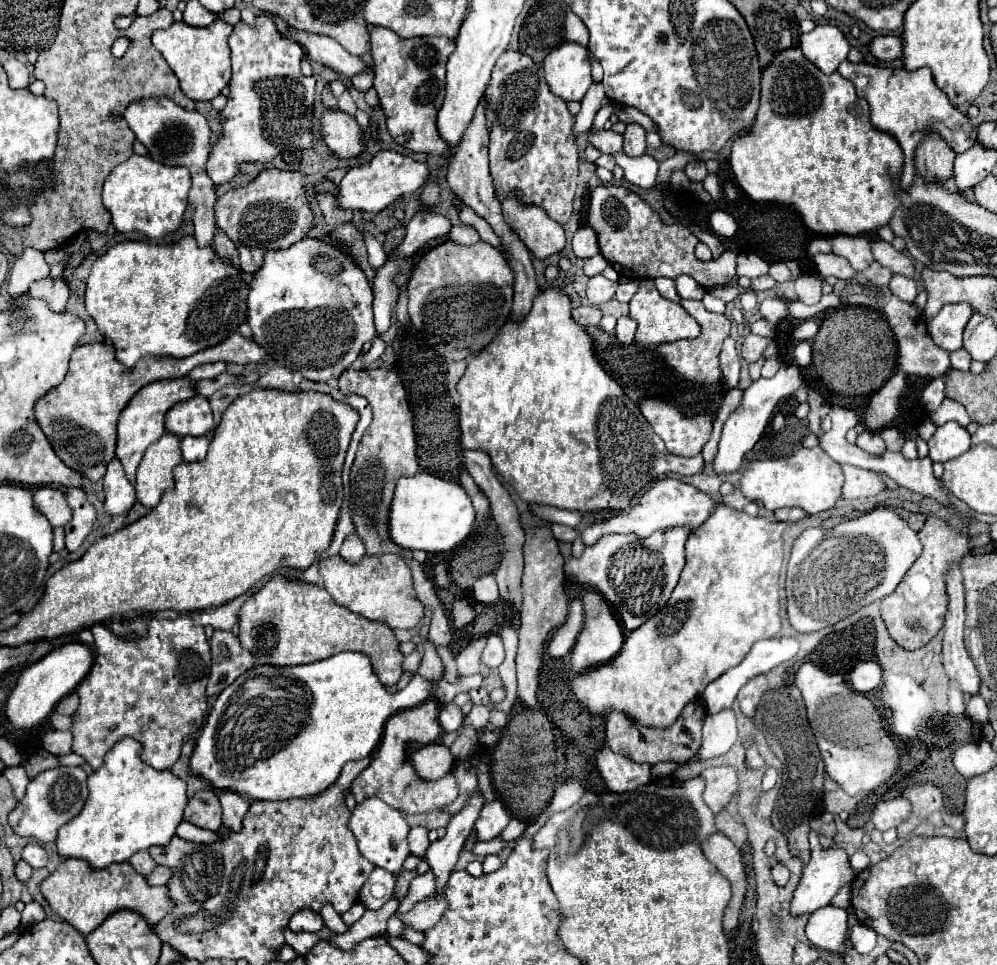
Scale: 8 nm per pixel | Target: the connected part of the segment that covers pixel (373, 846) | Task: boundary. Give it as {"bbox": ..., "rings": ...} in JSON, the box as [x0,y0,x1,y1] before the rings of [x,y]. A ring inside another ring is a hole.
{"bbox":[349,799,411,873],"rings":[[[365,799],[363,803],[359,803],[355,807],[355,811],[349,819],[349,827],[357,837],[359,851],[363,857],[367,857],[373,865],[377,865],[389,873],[403,871],[403,863],[411,853],[409,853],[409,845],[407,845],[409,825],[399,811],[395,811],[381,799]]]}

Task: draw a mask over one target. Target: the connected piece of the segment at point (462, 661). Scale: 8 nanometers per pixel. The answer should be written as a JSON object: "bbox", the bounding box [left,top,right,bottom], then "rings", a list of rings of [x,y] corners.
{"bbox":[457,637,489,677],"rings":[[[479,637],[479,639],[473,639],[459,655],[457,655],[457,669],[459,669],[459,675],[461,677],[469,677],[469,675],[475,675],[475,673],[483,673],[487,675],[489,671],[485,671],[485,667],[481,667],[481,653],[485,649],[485,637]]]}

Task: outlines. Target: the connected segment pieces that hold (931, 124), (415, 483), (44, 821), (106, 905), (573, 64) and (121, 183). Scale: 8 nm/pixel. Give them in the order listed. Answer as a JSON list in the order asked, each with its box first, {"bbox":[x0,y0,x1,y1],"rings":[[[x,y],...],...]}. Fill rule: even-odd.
[{"bbox":[837,61,978,187],"rings":[[[845,61],[839,65],[837,71],[845,79],[849,79],[855,85],[857,95],[869,103],[873,127],[881,131],[889,131],[891,135],[897,137],[905,155],[903,175],[901,175],[901,179],[905,179],[903,187],[909,187],[913,181],[913,175],[915,175],[913,153],[917,143],[927,131],[937,131],[943,137],[947,137],[947,145],[953,147],[955,153],[964,153],[977,140],[978,128],[971,125],[971,121],[961,111],[957,111],[957,107],[949,103],[947,95],[935,85],[933,75],[927,67],[907,71],[905,67],[889,69],[889,67],[877,67],[871,63]]]},{"bbox":[389,473,475,553],"rings":[[[417,473],[411,477],[401,477],[395,487],[389,529],[391,539],[405,549],[423,549],[427,553],[439,553],[453,549],[463,541],[475,523],[475,509],[469,495],[455,481],[441,479],[431,473]]]},{"bbox":[9,767,87,843],"rings":[[[57,767],[43,771],[27,785],[27,793],[23,801],[17,803],[17,807],[11,811],[9,823],[21,837],[35,837],[41,843],[55,841],[59,827],[83,809],[87,793],[87,773],[81,767]]]},{"bbox":[41,859,175,935],"rings":[[[65,859],[43,883],[41,893],[47,899],[49,907],[73,925],[81,935],[91,933],[97,925],[103,923],[107,915],[117,909],[139,911],[151,925],[157,925],[167,913],[175,909],[175,903],[165,887],[153,887],[147,879],[137,873],[131,863],[113,863],[103,869],[91,867],[85,859]]]},{"bbox":[543,43,593,101],"rings":[[[579,43],[555,47],[545,57],[543,69],[551,93],[565,101],[581,101],[593,83],[587,47]]]},{"bbox":[103,155,191,239],"rings":[[[131,155],[119,163],[103,183],[103,205],[111,213],[111,223],[121,233],[139,231],[149,239],[163,239],[167,233],[179,229],[187,209],[187,193],[191,189],[191,175],[185,167],[163,165],[149,155]]]}]

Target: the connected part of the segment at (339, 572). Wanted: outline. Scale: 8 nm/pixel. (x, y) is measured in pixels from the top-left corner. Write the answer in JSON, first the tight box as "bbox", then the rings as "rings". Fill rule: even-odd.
{"bbox":[319,555,425,629],"rings":[[[335,555],[319,559],[319,575],[325,589],[339,605],[349,607],[363,617],[385,621],[393,629],[413,629],[423,621],[425,607],[415,593],[411,571],[399,555],[365,555],[359,563],[349,563]]]}

